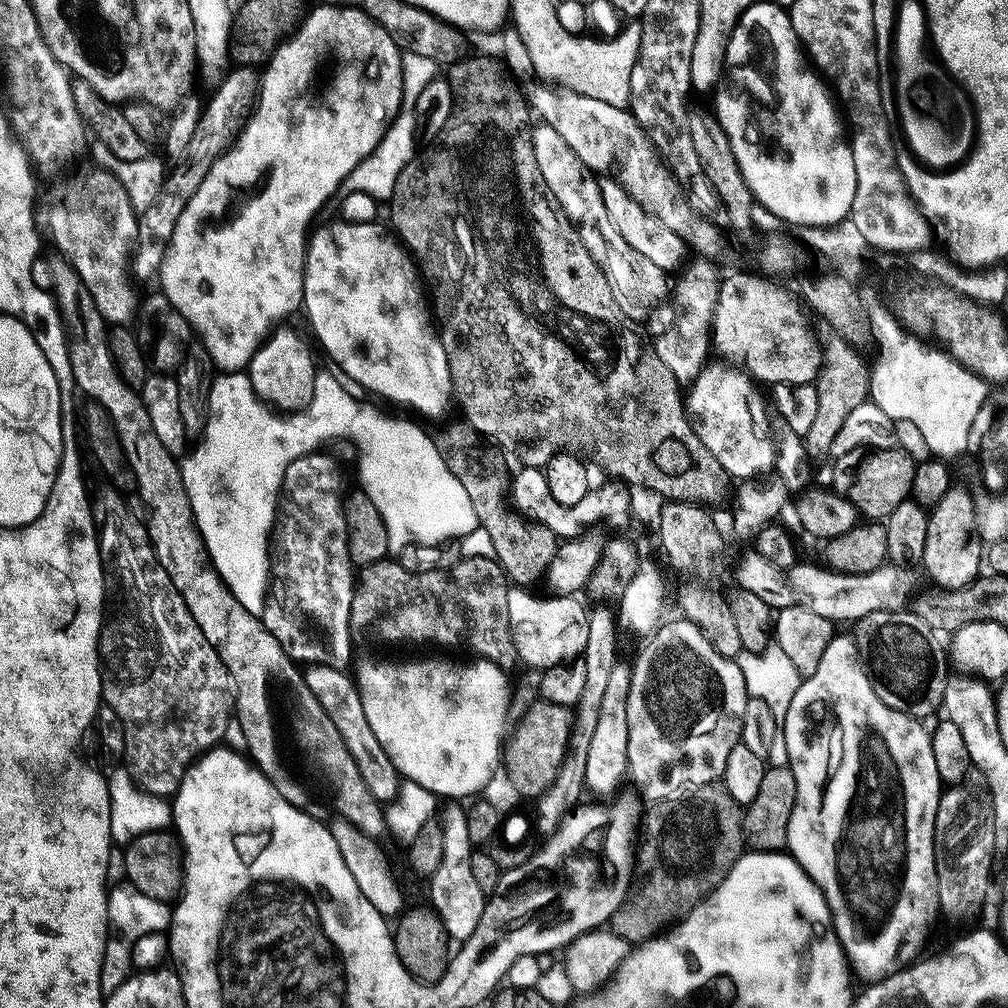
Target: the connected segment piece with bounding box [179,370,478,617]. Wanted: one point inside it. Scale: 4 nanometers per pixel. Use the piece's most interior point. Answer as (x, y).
(233, 478)

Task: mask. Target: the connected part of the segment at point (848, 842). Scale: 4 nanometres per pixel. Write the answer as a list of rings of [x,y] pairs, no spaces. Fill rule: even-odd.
[[[833,635],[830,646],[826,648],[826,654],[822,656],[822,662],[818,664],[818,670],[801,679],[798,690],[786,710],[782,731],[786,740],[788,763],[794,774],[794,782],[798,782],[798,798],[794,806],[794,814],[790,814],[787,851],[792,859],[799,862],[800,869],[823,892],[824,901],[828,904],[832,915],[832,928],[836,932],[836,937],[840,939],[840,947],[844,950],[851,971],[857,977],[858,975],[865,976],[865,981],[875,982],[897,971],[901,963],[899,962],[900,951],[903,950],[904,943],[922,943],[927,938],[936,916],[938,920],[941,915],[936,885],[936,863],[934,862],[934,826],[942,785],[938,778],[938,766],[934,766],[934,750],[929,729],[927,727],[924,729],[920,725],[923,723],[915,716],[907,716],[898,710],[890,710],[890,706],[886,706],[886,702],[882,702],[882,698],[874,694],[868,681],[868,674],[864,671],[864,665],[860,663],[859,658],[855,639],[851,635]]]

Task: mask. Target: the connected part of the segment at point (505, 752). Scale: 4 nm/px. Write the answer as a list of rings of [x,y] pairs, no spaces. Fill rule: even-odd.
[[[537,698],[513,730],[502,748],[502,772],[512,784],[517,797],[538,798],[554,782],[568,749],[573,713],[549,700]]]

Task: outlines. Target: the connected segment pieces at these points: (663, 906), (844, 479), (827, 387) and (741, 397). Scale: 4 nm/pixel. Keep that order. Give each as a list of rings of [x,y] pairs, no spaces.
[[[719,783],[696,789],[676,806],[660,836],[660,861],[637,892],[629,891],[610,921],[611,931],[632,946],[643,944],[692,913],[746,851],[742,806]]]
[[[903,447],[894,448],[873,448],[871,450],[857,450],[850,453],[842,454],[835,457],[836,465],[832,468],[832,484],[836,495],[844,496],[852,507],[856,509],[861,517],[867,518],[872,522],[880,522],[890,515],[894,509],[909,499],[912,495],[912,483],[914,482],[914,474],[916,473],[917,461],[912,460],[912,456],[908,452],[903,452]]]
[[[844,342],[837,343],[833,346],[832,353],[827,353],[823,368],[814,381],[818,390],[818,411],[810,430],[802,438],[809,461],[832,456],[834,438],[845,425],[846,418],[855,407],[862,406],[869,399],[869,365],[864,365],[864,360],[860,357],[863,355],[857,349],[849,348]]]
[[[708,362],[695,373],[693,380],[696,381],[693,382],[692,389],[690,386],[686,392],[689,402],[688,419],[690,427],[700,439],[699,447],[714,454],[714,458],[718,458],[729,476],[737,481],[748,480],[751,476],[766,471],[768,467],[773,467],[777,453],[773,444],[773,429],[764,410],[764,400],[749,373],[739,367],[724,364]]]

